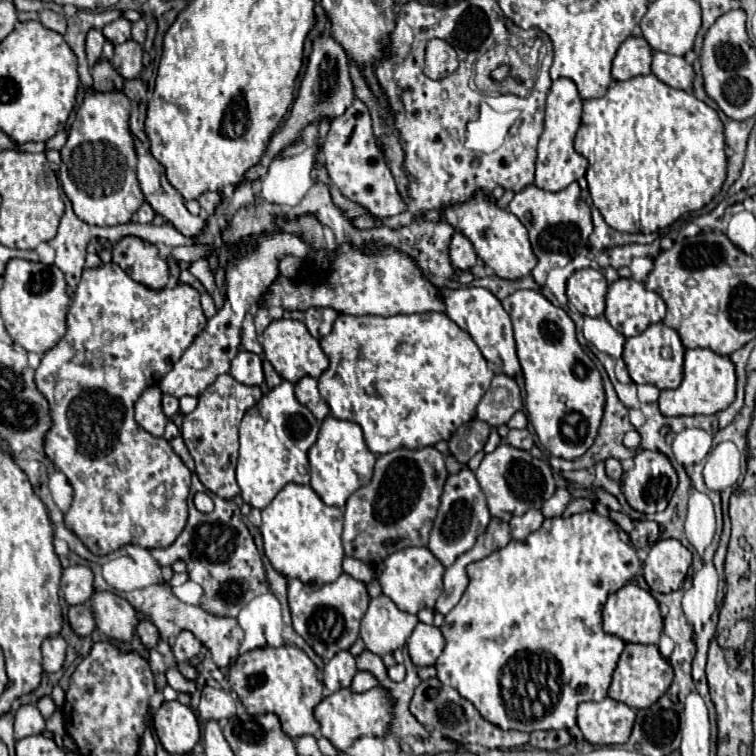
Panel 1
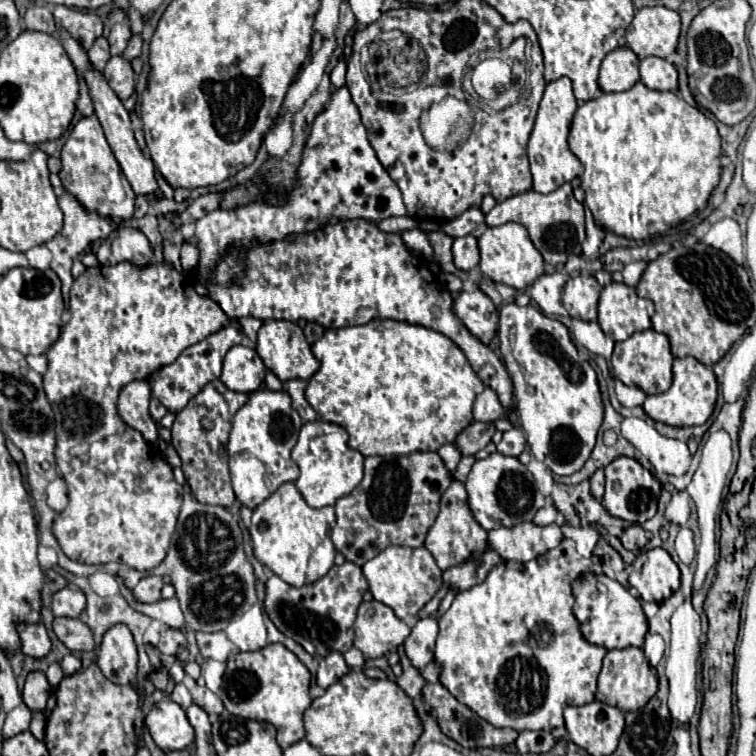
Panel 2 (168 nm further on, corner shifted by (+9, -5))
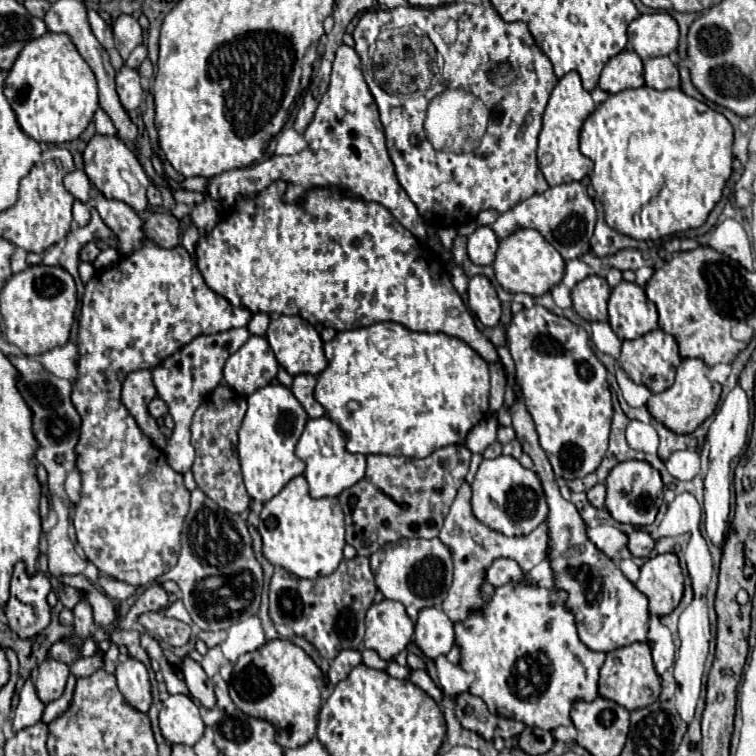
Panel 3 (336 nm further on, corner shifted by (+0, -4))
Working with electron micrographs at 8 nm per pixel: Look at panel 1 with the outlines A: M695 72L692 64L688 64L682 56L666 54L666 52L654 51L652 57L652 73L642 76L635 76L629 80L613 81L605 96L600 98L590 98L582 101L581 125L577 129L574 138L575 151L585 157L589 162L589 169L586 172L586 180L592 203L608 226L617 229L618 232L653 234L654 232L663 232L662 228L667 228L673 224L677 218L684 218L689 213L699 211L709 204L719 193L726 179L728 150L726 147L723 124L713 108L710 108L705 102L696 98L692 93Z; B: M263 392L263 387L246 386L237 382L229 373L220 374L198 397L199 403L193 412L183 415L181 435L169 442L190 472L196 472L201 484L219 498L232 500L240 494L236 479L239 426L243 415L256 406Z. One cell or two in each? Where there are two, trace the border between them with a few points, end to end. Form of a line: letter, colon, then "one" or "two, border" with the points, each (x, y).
A: two, border (651, 73), (654, 73), (672, 87), (691, 92)
B: two, border (180, 435), (192, 457), (194, 471)

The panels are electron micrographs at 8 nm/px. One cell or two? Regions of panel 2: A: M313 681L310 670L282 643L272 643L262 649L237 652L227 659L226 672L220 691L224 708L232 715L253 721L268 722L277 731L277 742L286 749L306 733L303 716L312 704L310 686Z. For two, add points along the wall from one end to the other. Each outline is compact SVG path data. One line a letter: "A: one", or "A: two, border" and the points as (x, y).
A: one

